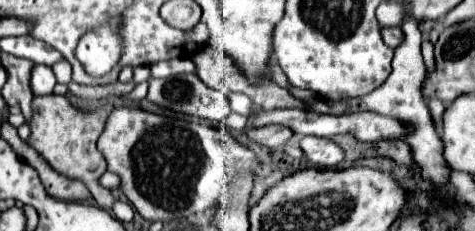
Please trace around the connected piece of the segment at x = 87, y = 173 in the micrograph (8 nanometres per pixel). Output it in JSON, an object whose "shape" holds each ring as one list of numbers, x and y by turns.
{"shape":[[55,94,35,96,31,106,33,106,33,116,29,120,31,136,29,136,27,144,31,148,35,148,35,152,39,156,43,156,53,170,57,170,63,176,81,180,89,188,95,204,99,208,111,212,117,198,113,196,113,192,109,188,103,188,97,182,99,176,107,168,103,154,99,154,99,150,97,150,97,138,103,132,103,122,107,120,107,114,111,112,111,108,105,106,99,112,85,114,85,112,75,110,65,96,55,96]]}

